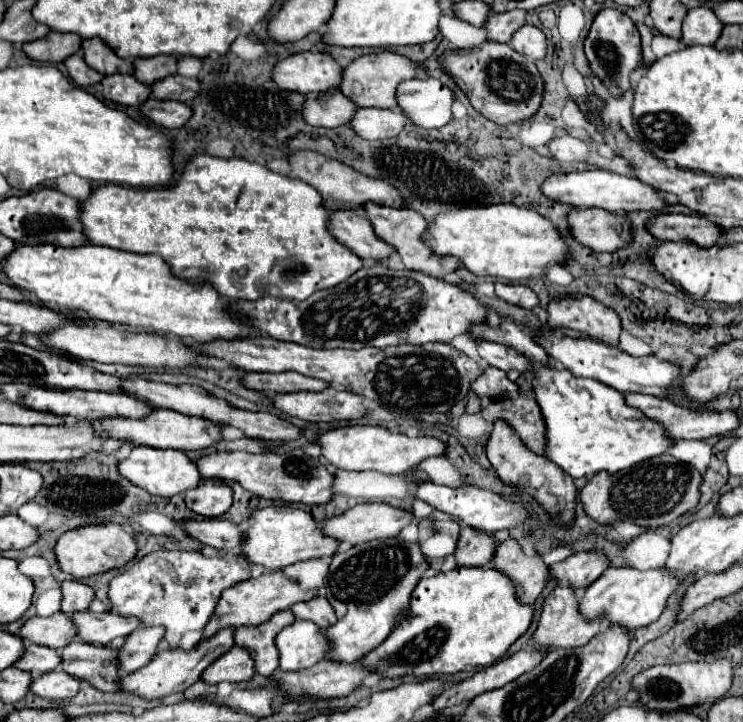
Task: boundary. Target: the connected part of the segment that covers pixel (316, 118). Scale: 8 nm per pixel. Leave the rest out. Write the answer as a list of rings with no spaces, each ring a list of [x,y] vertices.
[[[329,89],[317,99],[305,99],[301,115],[313,127],[339,127],[351,121],[357,111],[355,103],[349,101],[339,89]]]

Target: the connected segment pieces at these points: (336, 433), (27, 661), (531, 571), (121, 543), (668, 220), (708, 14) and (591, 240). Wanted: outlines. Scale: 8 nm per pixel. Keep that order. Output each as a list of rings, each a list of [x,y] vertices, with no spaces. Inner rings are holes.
[[[353,425],[327,431],[319,437],[323,457],[339,469],[345,471],[381,471],[381,473],[405,473],[417,467],[429,457],[443,457],[447,453],[447,443],[437,437],[407,437],[403,433],[391,433],[377,425]]]
[[[27,643],[25,655],[15,663],[15,667],[29,671],[29,673],[47,673],[55,671],[59,667],[59,651],[51,649],[47,645],[35,645]]]
[[[507,539],[497,547],[495,567],[511,577],[523,603],[535,603],[549,579],[549,565],[545,565],[543,557],[539,553],[527,557],[517,539]]]
[[[101,523],[101,525],[87,525],[79,529],[71,529],[63,533],[57,541],[55,553],[63,571],[71,573],[73,577],[89,577],[97,573],[105,573],[109,569],[121,569],[129,561],[135,559],[139,547],[133,533],[127,533],[119,523]]]
[[[661,213],[647,221],[647,231],[659,241],[693,241],[699,247],[715,245],[723,233],[707,217]]]
[[[709,7],[689,9],[683,19],[681,43],[683,45],[713,45],[723,31],[721,21]]]
[[[595,207],[593,209],[571,209],[567,215],[567,223],[569,223],[569,231],[575,237],[575,241],[593,251],[617,251],[631,243],[629,219],[615,217],[605,209],[595,209]]]

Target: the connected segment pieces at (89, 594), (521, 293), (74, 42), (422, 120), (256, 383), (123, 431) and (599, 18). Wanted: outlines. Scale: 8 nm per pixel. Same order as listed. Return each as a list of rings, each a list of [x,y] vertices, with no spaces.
[[[63,581],[61,583],[63,589],[63,603],[61,603],[61,611],[63,613],[77,613],[77,611],[87,611],[91,601],[95,599],[95,591],[79,581]]]
[[[495,283],[495,295],[511,305],[519,305],[523,309],[533,309],[535,305],[523,305],[523,303],[539,303],[537,295],[527,285],[517,283]]]
[[[51,31],[47,37],[35,39],[31,43],[23,45],[23,51],[29,59],[35,61],[49,61],[49,63],[59,63],[65,57],[77,53],[81,47],[81,39],[75,33],[57,33]]]
[[[407,79],[397,87],[397,105],[421,129],[441,129],[451,119],[451,89],[437,79]]]
[[[247,373],[245,387],[265,393],[293,393],[293,391],[323,391],[329,385],[315,377],[303,377],[301,373]]]
[[[155,409],[143,419],[101,419],[95,421],[95,431],[101,435],[111,435],[117,439],[129,439],[135,445],[147,445],[155,449],[179,449],[179,451],[199,451],[217,445],[223,439],[223,425],[207,421],[205,417],[191,417],[173,409]]]
[[[603,9],[595,15],[589,35],[585,39],[585,55],[591,63],[593,75],[597,75],[609,89],[613,97],[623,95],[629,85],[629,73],[635,71],[641,63],[641,45],[639,45],[639,31],[635,23],[617,9]]]

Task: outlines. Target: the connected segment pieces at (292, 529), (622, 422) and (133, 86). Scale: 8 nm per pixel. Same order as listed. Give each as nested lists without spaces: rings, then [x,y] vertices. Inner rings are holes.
[[[275,505],[275,507],[265,507],[257,509],[251,515],[253,523],[245,529],[245,545],[243,553],[257,565],[263,565],[271,571],[283,569],[301,561],[309,559],[321,559],[321,557],[331,557],[337,553],[341,547],[341,541],[335,541],[333,537],[327,537],[321,529],[321,525],[313,519],[311,513],[289,507],[289,505]]]
[[[483,321],[483,325],[475,325],[475,329],[471,329],[469,337],[503,343],[515,351],[521,351],[533,361],[535,397],[547,427],[545,455],[573,479],[599,471],[617,473],[637,465],[639,461],[663,455],[675,445],[659,421],[647,421],[647,415],[627,405],[625,395],[617,389],[611,389],[595,379],[575,377],[567,369],[559,369],[547,357],[547,351],[539,343],[531,341],[531,335],[527,335],[519,325],[503,321],[499,327],[491,327],[487,321]]]
[[[109,75],[103,77],[103,97],[117,105],[141,105],[151,97],[151,87],[137,81],[133,75]]]

